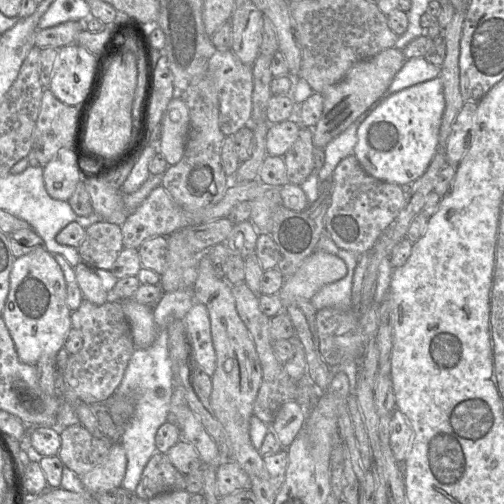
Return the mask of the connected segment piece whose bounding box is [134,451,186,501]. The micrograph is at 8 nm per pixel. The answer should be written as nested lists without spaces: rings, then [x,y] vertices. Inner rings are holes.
[[[157,451],[145,466],[134,493],[148,501],[163,493],[185,490],[185,477],[186,475],[171,463],[166,453]]]

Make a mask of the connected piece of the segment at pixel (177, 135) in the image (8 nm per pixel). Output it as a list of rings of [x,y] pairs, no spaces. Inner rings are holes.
[[[181,95],[174,96],[169,102],[161,120],[162,135],[158,145],[168,165],[177,164],[184,153],[190,126],[190,115],[186,102]]]

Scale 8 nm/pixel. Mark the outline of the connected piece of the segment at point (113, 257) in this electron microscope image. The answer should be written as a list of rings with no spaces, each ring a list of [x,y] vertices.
[[[99,221],[85,229],[84,238],[77,248],[81,261],[92,268],[110,271],[124,249],[121,225]]]

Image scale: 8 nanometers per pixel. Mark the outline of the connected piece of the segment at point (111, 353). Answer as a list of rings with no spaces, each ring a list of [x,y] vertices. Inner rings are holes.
[[[83,299],[80,306],[71,312],[71,327],[81,333],[83,343],[78,353],[69,355],[63,372],[62,396],[66,402],[105,404],[116,394],[135,350],[120,301],[107,300],[102,305],[95,305]]]

